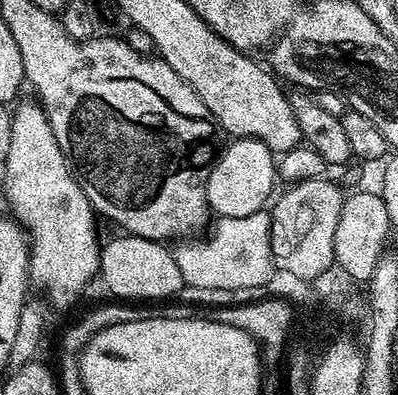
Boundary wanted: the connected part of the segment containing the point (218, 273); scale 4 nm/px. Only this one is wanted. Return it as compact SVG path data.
M265 209L240 218L219 217L205 241L200 240L204 238L194 238L179 243L172 253L185 285L225 290L264 286L274 274L269 240L270 220L271 213Z

